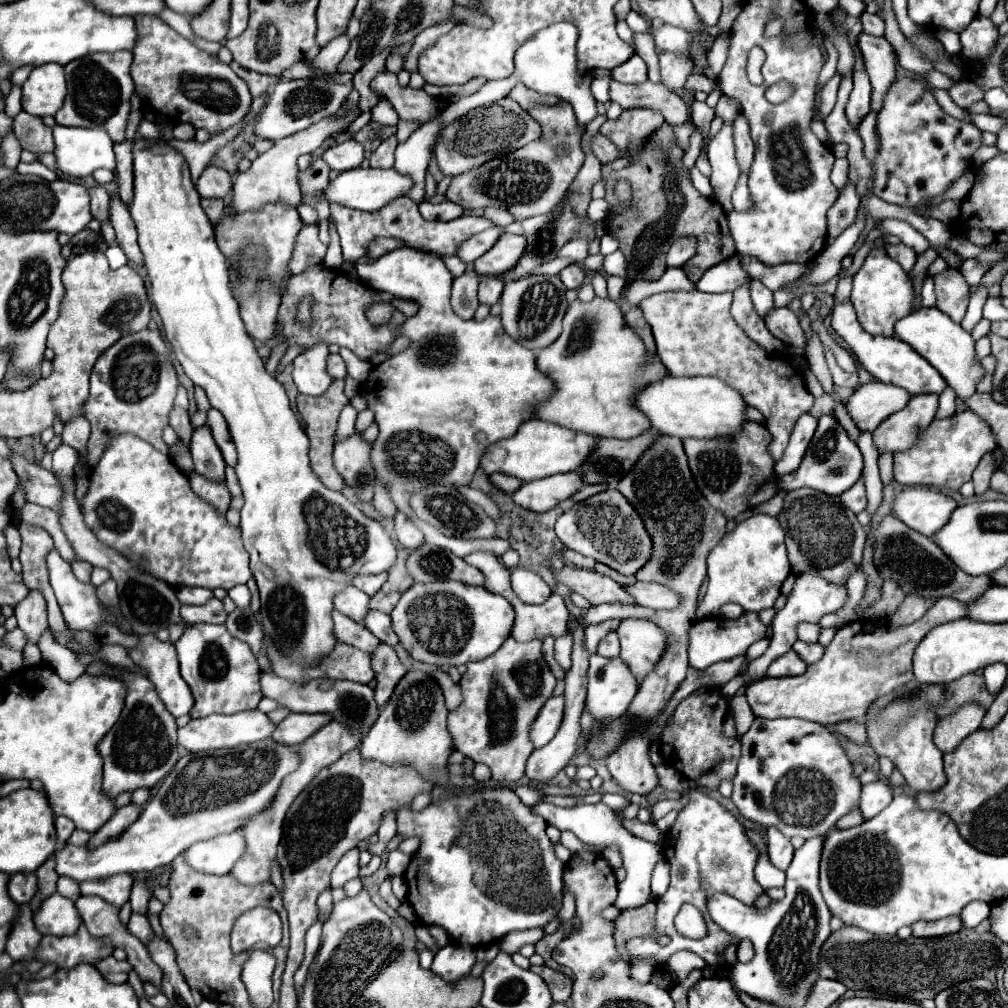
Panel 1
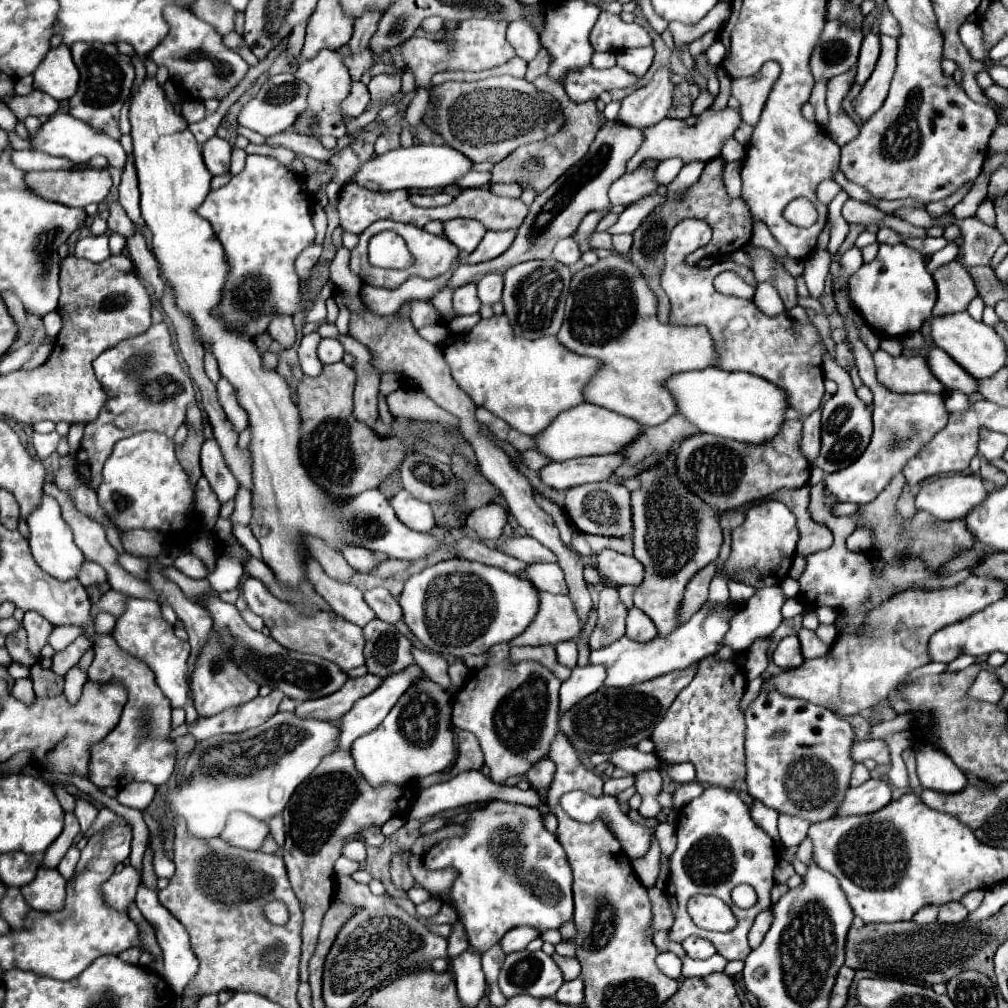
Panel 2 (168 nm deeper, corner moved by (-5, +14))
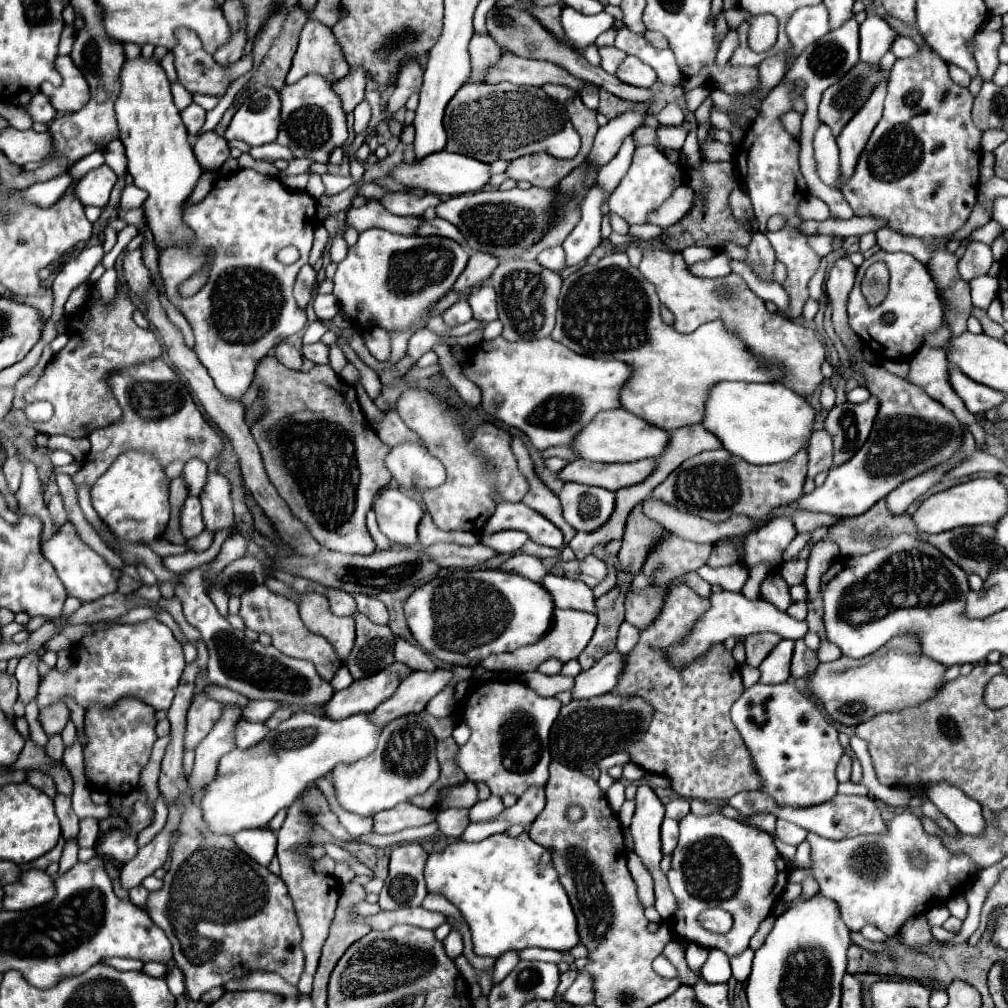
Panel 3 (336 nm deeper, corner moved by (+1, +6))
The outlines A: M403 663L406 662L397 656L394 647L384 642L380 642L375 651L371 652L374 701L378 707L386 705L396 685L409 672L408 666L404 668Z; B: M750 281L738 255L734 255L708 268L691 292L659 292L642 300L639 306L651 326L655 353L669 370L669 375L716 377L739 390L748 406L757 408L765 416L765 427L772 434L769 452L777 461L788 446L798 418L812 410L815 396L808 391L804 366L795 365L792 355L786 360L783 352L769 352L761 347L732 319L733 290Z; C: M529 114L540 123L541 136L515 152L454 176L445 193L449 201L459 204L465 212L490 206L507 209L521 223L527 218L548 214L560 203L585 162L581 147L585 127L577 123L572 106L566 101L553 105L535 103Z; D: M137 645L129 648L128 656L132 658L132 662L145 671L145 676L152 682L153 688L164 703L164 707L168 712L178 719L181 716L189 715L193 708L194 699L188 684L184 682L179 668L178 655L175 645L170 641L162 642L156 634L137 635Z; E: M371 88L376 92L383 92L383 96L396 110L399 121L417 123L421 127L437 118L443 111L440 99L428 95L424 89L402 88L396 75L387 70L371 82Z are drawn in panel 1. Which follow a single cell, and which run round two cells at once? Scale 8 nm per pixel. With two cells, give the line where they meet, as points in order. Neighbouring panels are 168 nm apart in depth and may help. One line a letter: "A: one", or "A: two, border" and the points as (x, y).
A: one
B: two, border (696, 289), (707, 292), (732, 292)
C: one
D: one
E: one

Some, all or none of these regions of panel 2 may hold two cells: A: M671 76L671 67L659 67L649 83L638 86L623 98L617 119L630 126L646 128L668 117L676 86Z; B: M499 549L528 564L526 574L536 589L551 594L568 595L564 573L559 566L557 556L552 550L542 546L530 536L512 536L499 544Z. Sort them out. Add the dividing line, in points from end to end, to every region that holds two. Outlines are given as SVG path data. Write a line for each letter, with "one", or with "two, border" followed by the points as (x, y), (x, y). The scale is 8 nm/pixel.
A: one
B: two, border (557, 563), (534, 562), (528, 564)

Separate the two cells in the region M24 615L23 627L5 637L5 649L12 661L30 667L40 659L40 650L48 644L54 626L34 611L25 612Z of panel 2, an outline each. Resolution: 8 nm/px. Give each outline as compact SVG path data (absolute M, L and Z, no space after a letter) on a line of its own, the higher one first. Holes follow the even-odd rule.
M34 611L25 612L22 619L24 630L28 636L28 650L32 656L40 659L40 650L48 644L49 635L54 626L52 626L45 617Z
M19 628L5 637L5 649L8 650L12 661L30 667L38 662L36 656L32 656L28 650L28 636L24 628Z

